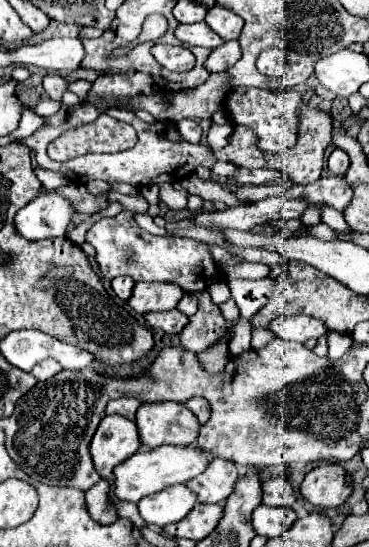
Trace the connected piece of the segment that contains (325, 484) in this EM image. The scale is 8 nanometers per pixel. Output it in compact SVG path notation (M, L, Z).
M339 464L313 468L301 482L301 496L319 508L337 508L351 494L351 478Z

